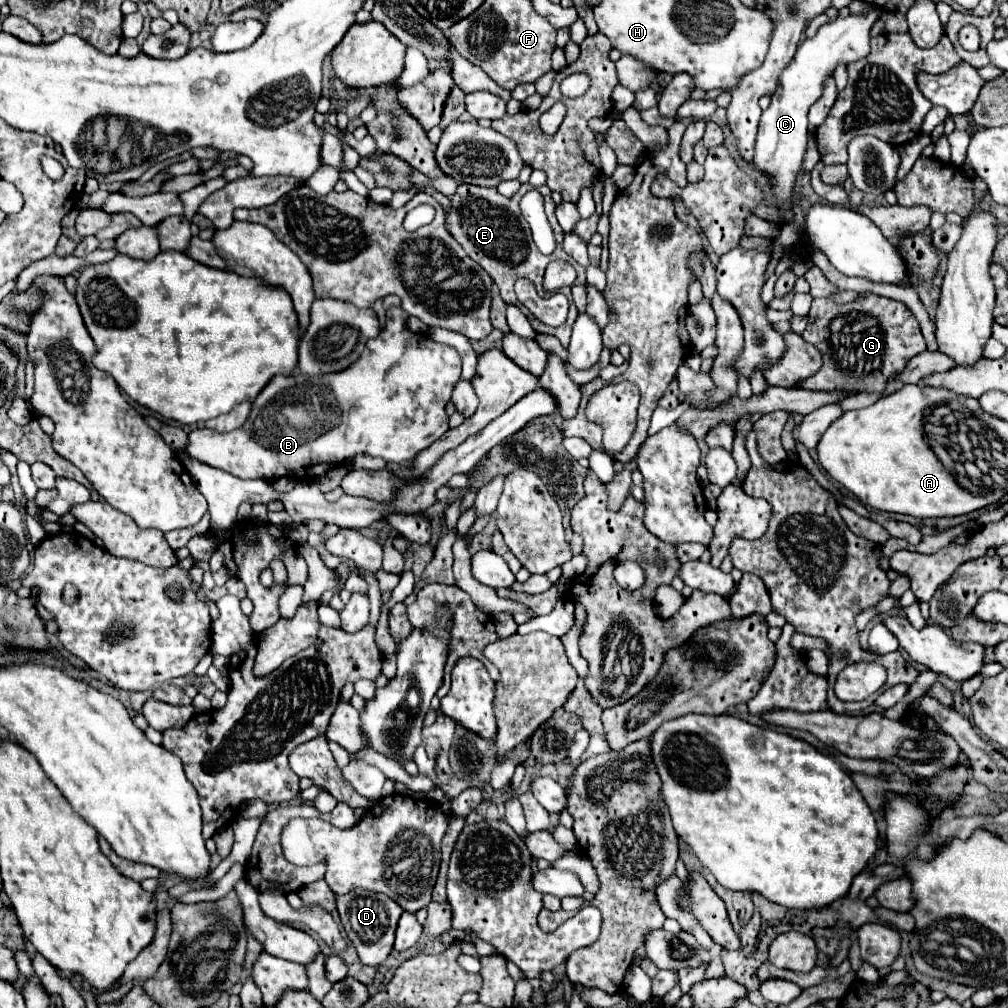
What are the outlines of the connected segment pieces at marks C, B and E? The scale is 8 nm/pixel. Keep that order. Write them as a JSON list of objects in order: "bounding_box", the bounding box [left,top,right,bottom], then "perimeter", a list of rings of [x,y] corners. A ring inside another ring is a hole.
[{"bounding_box":[753,6,881,202],"perimeter":[[[869,6],[865,16],[849,14],[847,18],[837,18],[837,20],[823,24],[813,38],[803,40],[803,44],[797,48],[795,58],[779,76],[779,88],[773,94],[771,106],[761,114],[759,134],[757,134],[757,142],[755,142],[755,156],[753,156],[755,166],[773,176],[775,196],[779,200],[785,202],[791,198],[791,188],[793,188],[795,176],[803,162],[803,152],[807,148],[809,106],[821,96],[823,80],[829,74],[833,74],[833,70],[839,62],[851,64],[851,62],[867,56],[869,30],[871,30],[873,22],[879,18],[879,14],[881,12],[877,8]]]},{"bounding_box":[187,306,461,480],"perimeter":[[[401,306],[387,310],[383,330],[371,338],[363,350],[363,356],[351,368],[327,374],[327,376],[275,376],[271,384],[255,398],[247,424],[235,432],[219,434],[209,428],[197,428],[189,432],[187,454],[209,466],[231,472],[239,478],[263,478],[273,480],[291,476],[295,480],[317,478],[325,474],[333,464],[341,464],[351,456],[369,454],[387,462],[409,462],[423,448],[431,446],[449,430],[449,416],[445,404],[461,378],[461,358],[455,348],[433,342],[425,334],[415,334],[407,328],[407,312]]]},{"bounding_box":[447,182,585,308],"perimeter":[[[529,182],[521,184],[519,192],[511,198],[505,198],[503,194],[499,194],[497,188],[481,188],[481,186],[473,186],[473,184],[461,184],[457,188],[457,194],[451,198],[451,212],[447,216],[447,230],[463,246],[467,256],[471,260],[475,260],[485,272],[489,272],[489,276],[499,286],[501,298],[505,302],[517,304],[519,308],[523,308],[523,304],[519,304],[519,300],[515,296],[513,282],[517,278],[525,276],[525,278],[533,280],[533,284],[537,284],[537,288],[543,288],[543,274],[545,274],[545,268],[551,260],[569,262],[577,270],[575,284],[585,284],[585,268],[575,264],[575,260],[571,256],[567,256],[561,248],[563,230],[559,228],[559,222],[555,220],[555,202],[551,200],[551,190],[545,184],[543,186],[531,186]],[[529,190],[537,190],[545,198],[545,214],[549,218],[549,224],[551,224],[551,228],[555,232],[555,240],[557,240],[557,248],[549,256],[543,256],[539,252],[539,248],[535,246],[535,242],[531,238],[529,224],[527,224],[527,220],[523,218],[523,214],[519,210],[519,200]]]}]

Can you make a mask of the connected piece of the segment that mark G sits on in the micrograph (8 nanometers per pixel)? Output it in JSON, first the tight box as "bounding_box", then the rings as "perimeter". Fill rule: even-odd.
{"bounding_box":[797,292,927,392],"perimeter":[[[859,292],[853,302],[845,304],[837,304],[831,296],[815,298],[805,334],[801,336],[821,352],[823,366],[797,388],[817,392],[883,392],[913,356],[927,350],[919,322],[911,310],[899,300],[873,292]]]}

